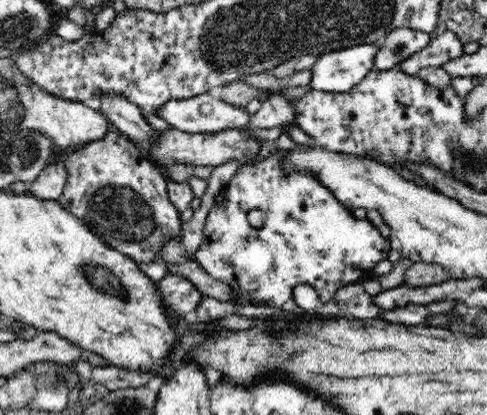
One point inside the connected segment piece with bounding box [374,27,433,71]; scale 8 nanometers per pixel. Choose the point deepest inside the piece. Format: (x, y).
(398, 44)

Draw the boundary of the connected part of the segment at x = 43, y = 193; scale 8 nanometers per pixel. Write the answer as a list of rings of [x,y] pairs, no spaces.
[[[57,162],[46,165],[40,172],[39,178],[30,183],[26,192],[41,200],[58,201],[66,182],[66,168],[63,168],[63,162]]]

